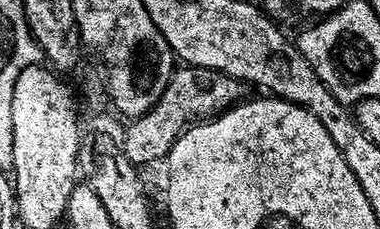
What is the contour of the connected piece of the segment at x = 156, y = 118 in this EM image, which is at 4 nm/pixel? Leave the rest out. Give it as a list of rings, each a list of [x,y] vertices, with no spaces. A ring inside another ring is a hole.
[[[189,66],[175,67],[164,94],[160,94],[158,101],[144,115],[129,121],[126,136],[120,145],[121,151],[124,156],[126,152],[127,158],[134,164],[165,161],[178,137],[186,131],[188,122],[208,120],[217,116],[219,112],[233,108],[243,99],[242,91],[244,91],[242,81],[223,72]]]

